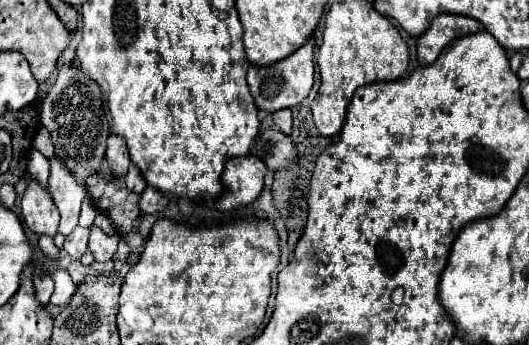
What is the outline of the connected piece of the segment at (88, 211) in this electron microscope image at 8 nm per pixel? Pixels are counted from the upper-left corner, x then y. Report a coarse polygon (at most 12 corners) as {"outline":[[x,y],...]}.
{"outline":[[89,198],[83,200],[81,226],[91,226],[97,210]]}

